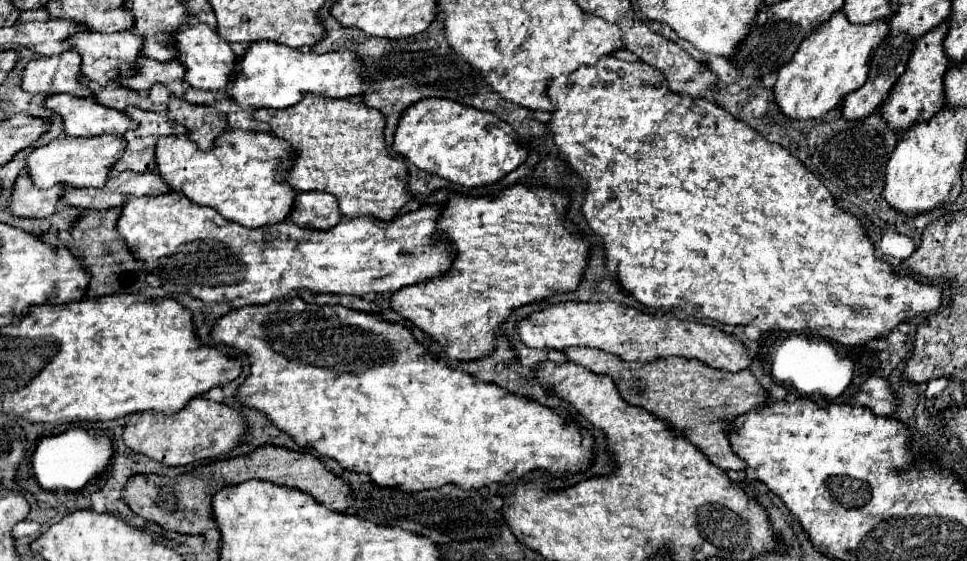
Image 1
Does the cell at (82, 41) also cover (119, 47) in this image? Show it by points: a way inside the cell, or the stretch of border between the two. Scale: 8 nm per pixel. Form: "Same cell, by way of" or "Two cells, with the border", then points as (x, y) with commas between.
Same cell, by way of (121, 40)

